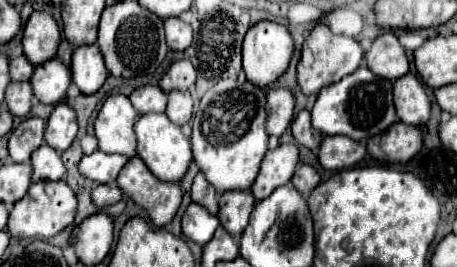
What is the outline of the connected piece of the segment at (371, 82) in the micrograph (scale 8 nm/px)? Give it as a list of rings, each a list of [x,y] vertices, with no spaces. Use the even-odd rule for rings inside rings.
[[[360,67],[338,83],[322,87],[312,107],[312,125],[322,135],[346,135],[354,141],[368,141],[386,131],[398,117],[392,101],[392,83],[376,77],[370,69]]]

